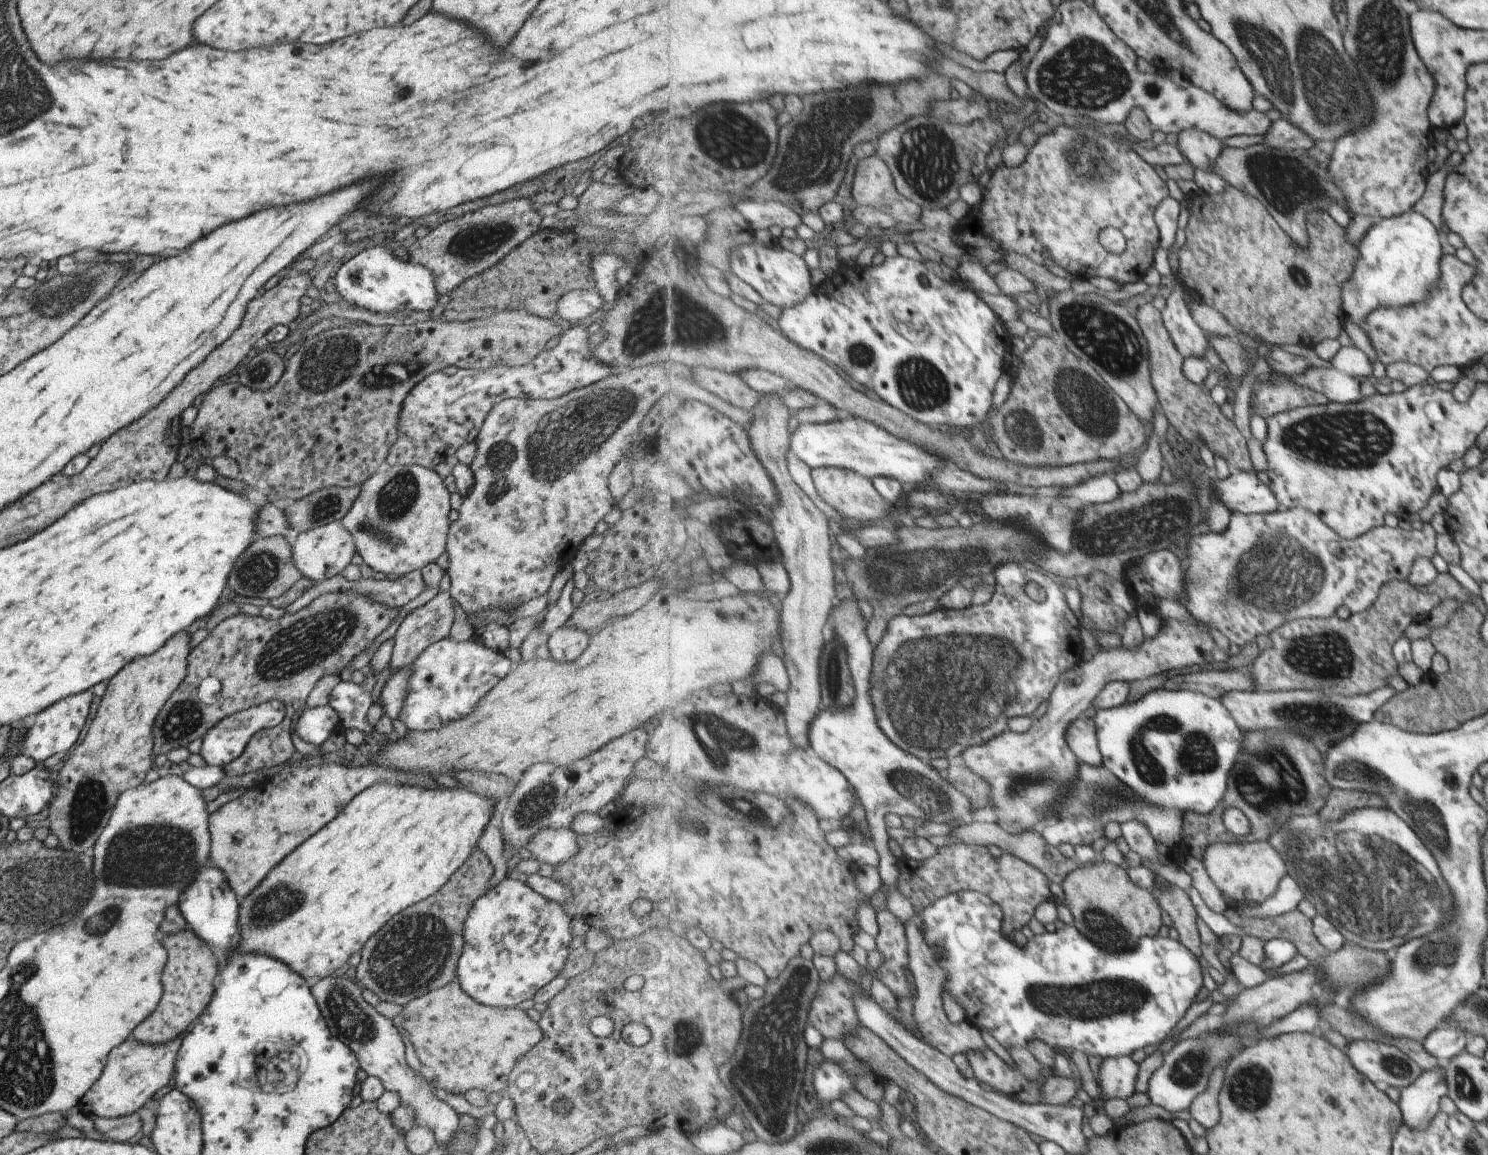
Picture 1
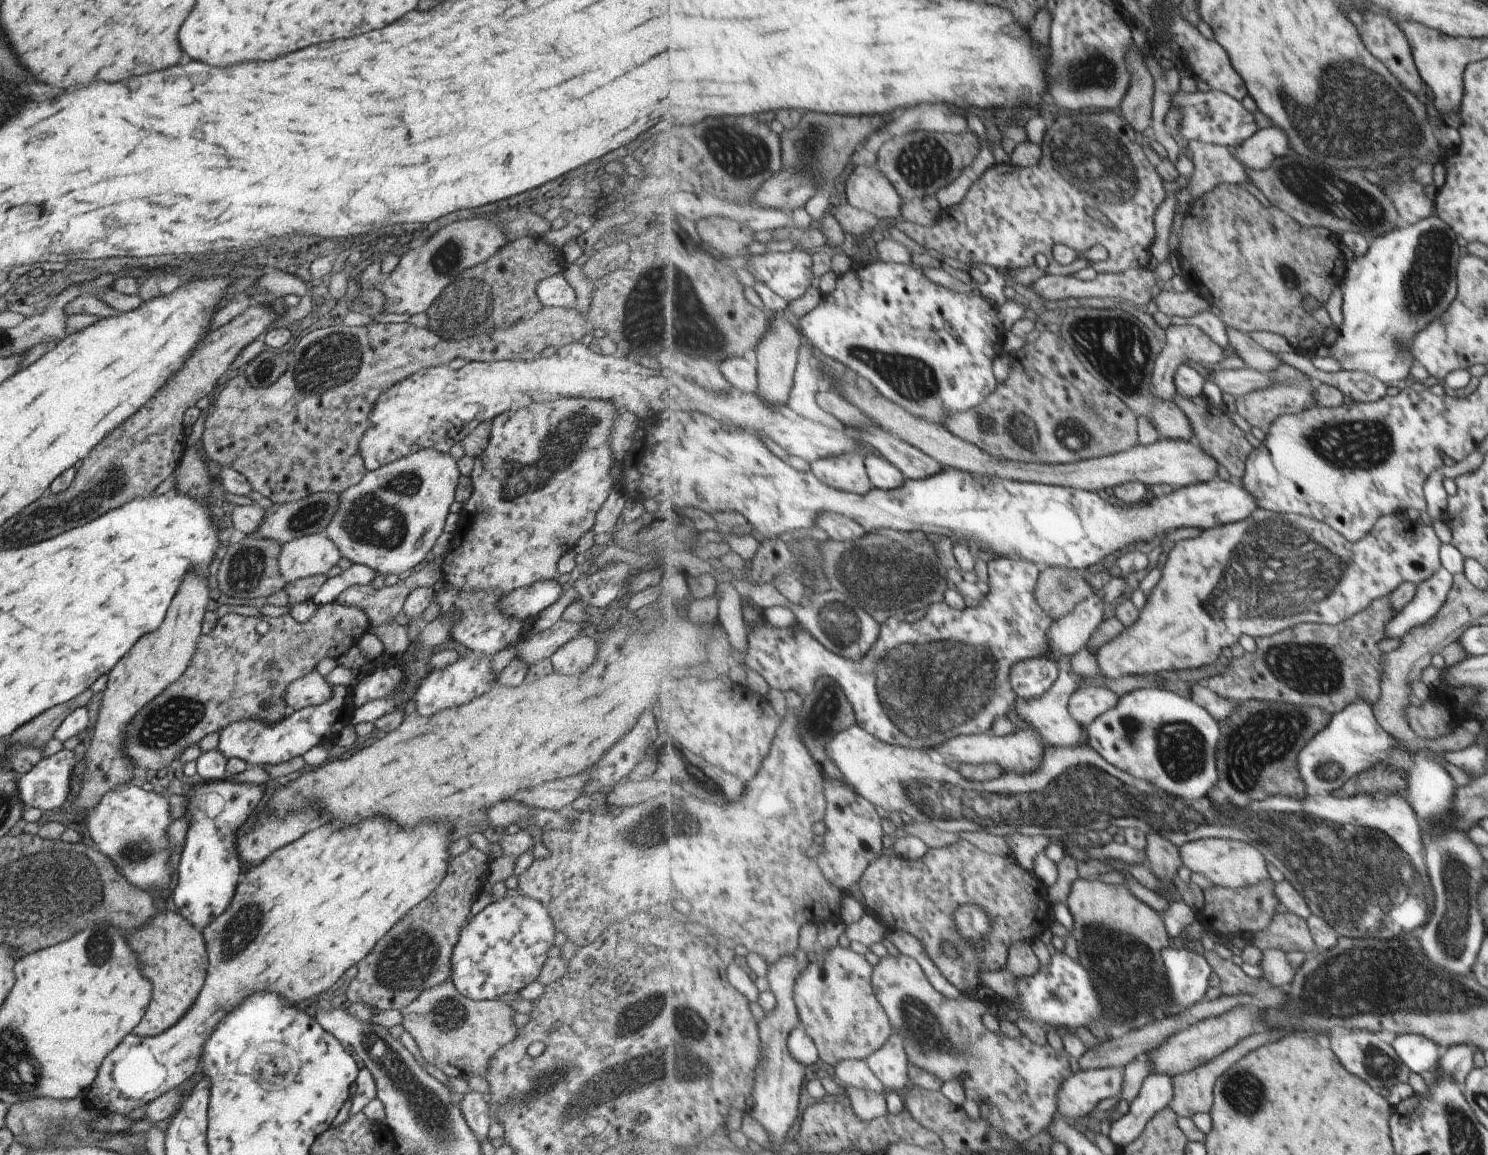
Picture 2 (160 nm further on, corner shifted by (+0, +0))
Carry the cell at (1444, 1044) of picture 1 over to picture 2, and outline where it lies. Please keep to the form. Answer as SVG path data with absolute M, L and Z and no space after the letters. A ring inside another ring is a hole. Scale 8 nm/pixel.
M1405 1033L1398 1035L1391 1043L1402 1063L1408 1066L1412 1073L1425 1076L1435 1068L1438 1059L1438 1044L1420 1034Z

